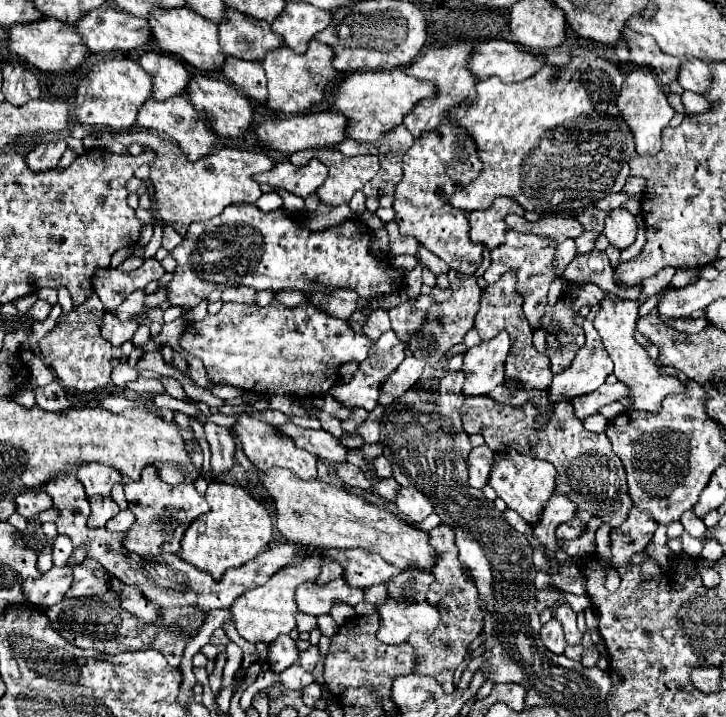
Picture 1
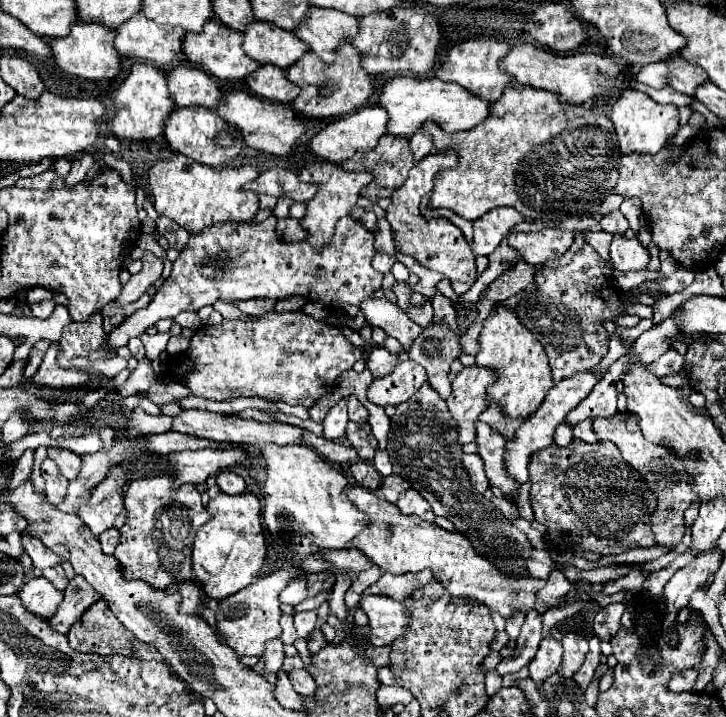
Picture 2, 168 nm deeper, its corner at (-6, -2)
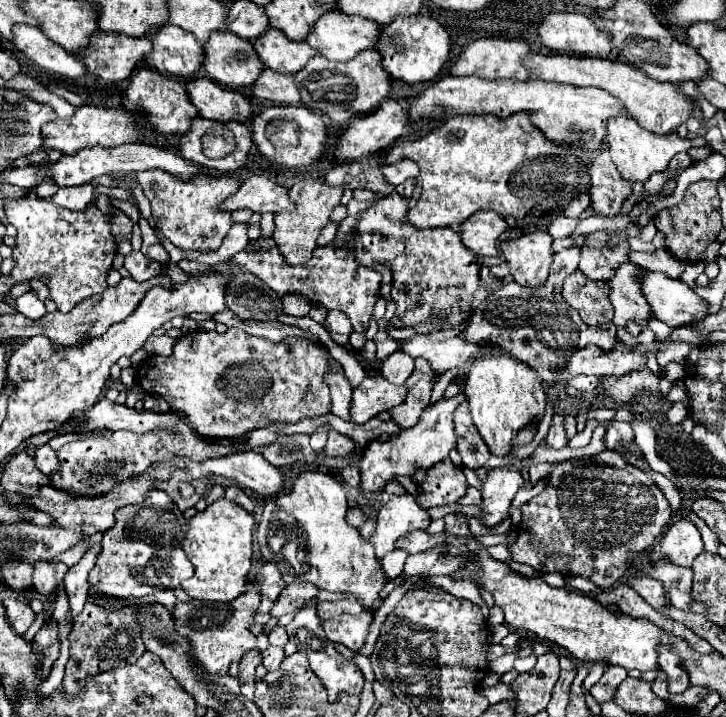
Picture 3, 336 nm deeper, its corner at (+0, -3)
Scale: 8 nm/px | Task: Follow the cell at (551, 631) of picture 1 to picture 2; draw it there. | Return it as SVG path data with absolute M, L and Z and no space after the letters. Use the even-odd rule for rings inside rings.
M547 635L541 645L539 645L539 651L535 655L535 659L529 663L529 677L533 679L533 683L537 687L543 685L543 681L547 677L551 677L559 665L561 665L561 657L563 657L563 647L561 643L557 643L553 639L553 635Z

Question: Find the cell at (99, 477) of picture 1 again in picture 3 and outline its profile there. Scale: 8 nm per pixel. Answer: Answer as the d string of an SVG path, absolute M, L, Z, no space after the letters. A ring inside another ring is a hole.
M39 446L37 454L35 454L35 464L43 474L53 474L59 470L59 462L57 462L57 454L51 446Z

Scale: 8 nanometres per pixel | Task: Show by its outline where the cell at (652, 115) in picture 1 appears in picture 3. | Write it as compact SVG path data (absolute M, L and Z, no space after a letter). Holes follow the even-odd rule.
M617 116L617 118L609 118L609 126L607 126L607 136L605 142L609 146L613 164L617 166L619 174L631 182L645 182L653 172L663 172L669 164L669 160L693 147L705 146L706 141L704 137L689 140L687 138L679 138L675 132L667 134L667 136L659 136L653 134L649 130L645 130L641 124L637 124L635 120L625 120L625 116Z

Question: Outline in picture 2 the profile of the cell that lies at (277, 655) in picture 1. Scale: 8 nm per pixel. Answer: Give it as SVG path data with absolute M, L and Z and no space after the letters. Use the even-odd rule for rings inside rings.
M265 649L263 653L263 675L269 683L275 683L277 679L277 671L281 669L283 665L283 659L285 659L285 651L283 649Z

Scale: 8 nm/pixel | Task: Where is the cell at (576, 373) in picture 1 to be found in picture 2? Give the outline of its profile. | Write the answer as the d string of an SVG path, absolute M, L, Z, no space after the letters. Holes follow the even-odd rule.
M585 371L585 373L573 375L571 379L565 379L565 381L555 383L555 385L549 389L547 397L543 399L543 405L515 431L515 437L513 437L511 441L507 441L507 445L505 445L505 469L507 469L507 475L509 475L515 483L523 485L523 483L529 481L529 469L527 469L527 467L529 467L529 461L531 461L533 453L537 453L539 449L545 449L545 447L549 447L549 445L553 443L555 427L557 427L559 423L563 423L565 415L567 415L571 409L575 409L575 407L591 393L591 389L595 387L597 381L599 381L599 375L593 375L593 373Z

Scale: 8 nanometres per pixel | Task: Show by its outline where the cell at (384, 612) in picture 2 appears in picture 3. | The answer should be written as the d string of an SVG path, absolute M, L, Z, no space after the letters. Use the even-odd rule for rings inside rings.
M357 600L317 602L317 616L323 618L327 638L351 650L363 646L373 622L373 612L365 610Z

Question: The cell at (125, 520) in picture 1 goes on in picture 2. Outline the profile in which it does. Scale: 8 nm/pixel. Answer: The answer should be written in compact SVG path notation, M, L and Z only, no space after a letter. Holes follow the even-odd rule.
M109 529L109 531L105 531L105 533L99 537L99 541L101 541L103 553L105 553L105 555L111 555L111 553L115 551L117 541L119 541L119 531L117 531L117 529Z

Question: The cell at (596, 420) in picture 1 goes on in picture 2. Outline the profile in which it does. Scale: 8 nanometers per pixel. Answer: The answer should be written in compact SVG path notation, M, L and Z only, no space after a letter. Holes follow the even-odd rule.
M585 419L585 421L577 423L573 427L573 437L577 437L583 443L595 443L597 439L595 439L595 433L593 433L593 421Z

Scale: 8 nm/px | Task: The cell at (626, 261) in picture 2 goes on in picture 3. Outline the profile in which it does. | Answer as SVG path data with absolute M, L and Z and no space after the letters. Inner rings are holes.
M621 262L609 278L609 300L615 310L615 326L625 326L629 320L635 320L641 328L647 326L651 310L645 302L645 296L641 296L641 286L637 286L637 270L643 268L635 262Z

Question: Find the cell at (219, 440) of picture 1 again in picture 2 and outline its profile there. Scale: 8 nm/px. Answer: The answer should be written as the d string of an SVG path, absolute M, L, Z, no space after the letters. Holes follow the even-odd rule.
M221 471L217 475L217 485L227 495L241 495L241 493L245 493L245 481L243 481L243 477L237 477L231 471Z

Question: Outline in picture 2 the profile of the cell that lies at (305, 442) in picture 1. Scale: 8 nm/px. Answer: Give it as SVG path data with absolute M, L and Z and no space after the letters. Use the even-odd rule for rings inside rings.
M185 409L179 415L173 417L171 431L203 437L203 439L215 439L215 441L229 441L229 443L241 443L241 445L251 445L251 447L263 447L267 443L275 445L291 445L291 443L303 443L301 435L303 429L287 425L287 423L275 423L275 425L265 425L255 419L241 419L237 415L223 415L223 413L211 413L203 409Z

